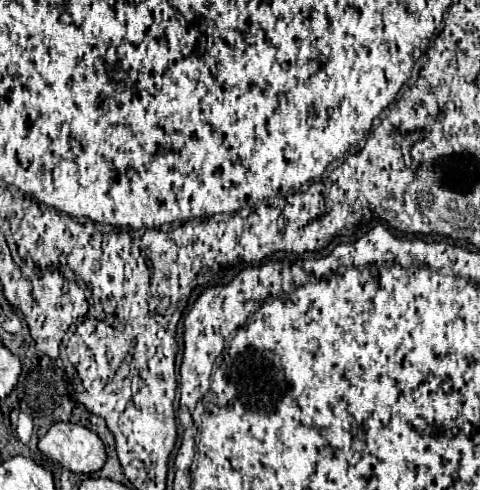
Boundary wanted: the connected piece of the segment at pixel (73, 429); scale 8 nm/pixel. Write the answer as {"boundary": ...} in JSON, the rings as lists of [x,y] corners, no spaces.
{"boundary":[[[70,422],[52,424],[40,438],[38,450],[76,474],[98,472],[106,462],[102,440],[92,430]]]}

